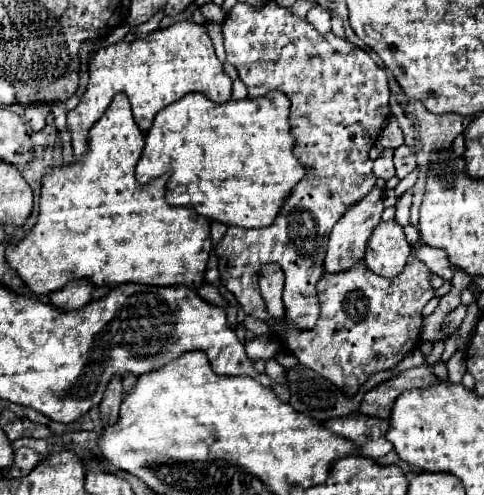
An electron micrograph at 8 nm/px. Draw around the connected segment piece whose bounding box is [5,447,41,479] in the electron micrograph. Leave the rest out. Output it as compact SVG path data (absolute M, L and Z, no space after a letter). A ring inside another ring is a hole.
M21 447L15 451L15 463L9 471L5 471L7 477L13 477L13 479L19 479L19 477L25 477L29 475L41 461L41 455L35 453L33 449L29 447Z

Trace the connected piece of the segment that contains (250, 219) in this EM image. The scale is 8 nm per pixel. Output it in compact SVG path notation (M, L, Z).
M269 91L259 99L229 101L225 105L215 105L201 93L189 93L157 113L153 127L145 137L143 155L135 167L137 181L147 185L159 175L171 173L167 185L171 187L167 193L167 203L195 207L199 215L225 225L237 225L245 229L269 227L281 211L285 199L307 173L293 153L295 137L291 135L289 107L289 99L279 91Z

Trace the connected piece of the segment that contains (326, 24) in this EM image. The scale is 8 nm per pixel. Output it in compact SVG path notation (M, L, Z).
M321 5L313 7L313 9L307 13L307 21L311 21L313 27L315 27L319 33L323 33L323 35L325 35L325 31L331 31L331 15L329 15L329 11L327 11L325 7L321 7Z

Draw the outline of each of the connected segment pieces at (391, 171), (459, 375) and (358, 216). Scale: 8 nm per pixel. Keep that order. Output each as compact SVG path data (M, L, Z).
M385 149L381 157L375 159L375 167L373 173L381 179L391 179L395 175L395 167L393 167L393 149Z
M457 351L449 361L447 361L447 369L449 369L449 383L457 385L463 379L465 373L465 355L461 351Z
M375 187L375 191L371 191L371 195L367 195L367 199L363 199L363 203L353 205L339 219L339 223L333 227L333 231L329 235L329 245L327 245L327 255L325 255L325 271L327 273L349 271L353 265L357 265L365 257L365 249L369 243L371 231L381 223L383 209L385 209L383 207L383 191L379 187Z

